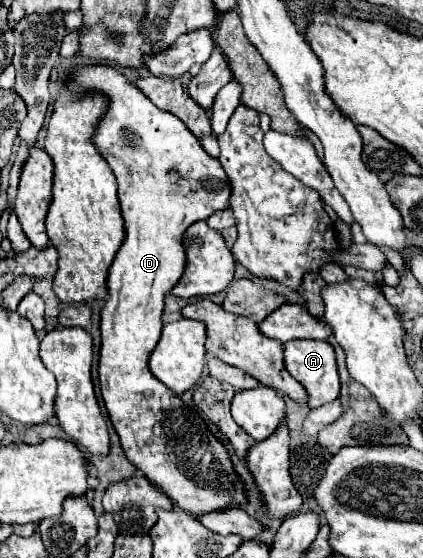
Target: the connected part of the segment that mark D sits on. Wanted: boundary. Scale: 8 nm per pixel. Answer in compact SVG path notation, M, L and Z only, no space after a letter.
M88 66L76 68L70 74L70 86L76 92L96 90L110 98L110 108L104 114L100 126L94 132L94 144L104 160L110 164L116 182L118 182L118 200L120 212L124 218L124 242L116 252L116 258L108 270L108 298L100 310L100 360L98 360L98 378L100 392L106 404L110 422L120 436L120 446L126 458L140 470L144 476L160 488L176 506L192 516L204 516L228 508L238 508L248 502L248 492L234 470L232 456L228 448L210 432L206 422L186 406L180 396L168 390L150 370L148 358L154 346L160 340L162 332L162 312L164 296L176 286L186 266L186 250L182 244L184 232L190 224L198 220L208 220L216 210L228 208L230 184L220 162L204 152L196 136L186 128L186 124L162 112L158 106L148 102L140 90L126 80L120 72L106 66Z

